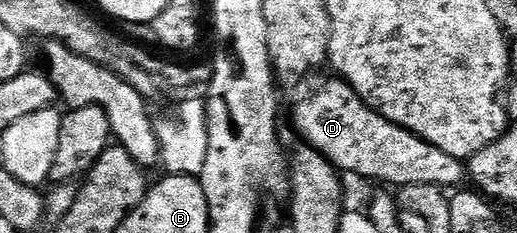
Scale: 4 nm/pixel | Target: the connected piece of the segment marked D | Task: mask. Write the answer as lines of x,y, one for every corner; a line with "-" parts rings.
334,81
325,83
323,90
309,95
304,102
296,104
295,126
299,129
300,136
303,137
300,139
328,158
336,170
344,175
356,174
359,178
376,178
379,182
388,182
389,185
395,186
394,188
413,184
429,184
444,188
450,188
450,186
459,188
464,185
465,166
460,159
449,156
449,152
441,152
441,148
429,144
415,134
410,134
405,128
393,124
385,116
381,116
370,106
365,105
359,98
359,93
348,82

